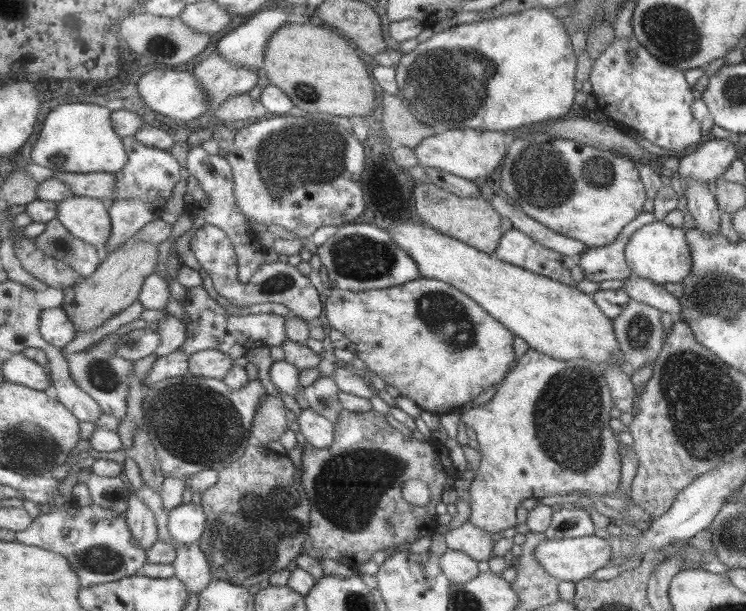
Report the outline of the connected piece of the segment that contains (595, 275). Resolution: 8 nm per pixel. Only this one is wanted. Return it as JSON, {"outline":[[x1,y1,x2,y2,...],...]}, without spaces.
{"outline":[[641,211,619,231,613,242,600,247,587,247,580,252,576,261,583,271,583,279,599,283,633,276,624,259,624,246,635,229,653,220,652,212]]}

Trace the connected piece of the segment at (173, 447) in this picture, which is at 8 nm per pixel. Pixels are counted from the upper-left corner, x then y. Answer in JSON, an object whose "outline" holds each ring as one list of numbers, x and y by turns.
{"outline":[[193,374,147,388,144,417,165,476,186,480,207,468,219,468,244,457,253,440,257,409,265,396,259,379,250,380,243,389,231,389,225,380]]}

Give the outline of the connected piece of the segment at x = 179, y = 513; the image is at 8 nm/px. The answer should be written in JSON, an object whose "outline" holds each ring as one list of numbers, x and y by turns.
{"outline":[[183,503,169,512,170,531,180,543,193,544,201,540,208,525,208,514,202,503]]}

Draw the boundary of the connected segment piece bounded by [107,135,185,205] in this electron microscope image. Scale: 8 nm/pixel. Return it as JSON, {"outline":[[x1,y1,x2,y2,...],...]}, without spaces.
{"outline":[[135,135,124,137,123,142,129,157,129,162,125,169,116,174,117,184,115,185,112,197,107,200,108,205,114,201,125,198,142,198,143,200,156,200,162,196,164,200,169,200,173,196,173,190,177,182,181,182,184,171,179,164,179,160,173,156,171,150,165,151,159,148,147,146,137,140]]}

